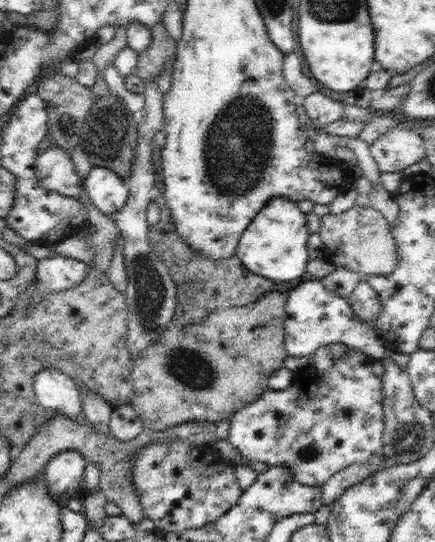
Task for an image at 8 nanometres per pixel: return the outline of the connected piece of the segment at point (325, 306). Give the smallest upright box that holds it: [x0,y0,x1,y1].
[285,277,391,361]

